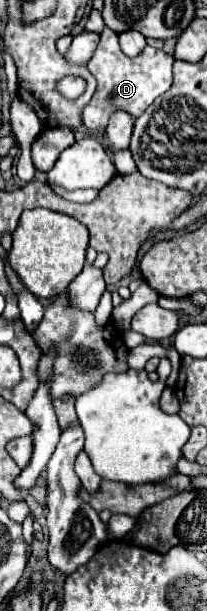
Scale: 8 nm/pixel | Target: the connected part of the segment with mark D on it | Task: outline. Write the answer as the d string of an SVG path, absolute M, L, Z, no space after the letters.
M104 28L100 32L100 44L88 62L88 70L96 76L98 86L90 104L82 112L82 124L88 130L104 132L114 110L126 110L130 116L138 118L156 100L156 96L162 96L172 86L172 62L174 56L168 56L152 46L146 46L136 58L128 58L118 46L118 34L110 28Z

